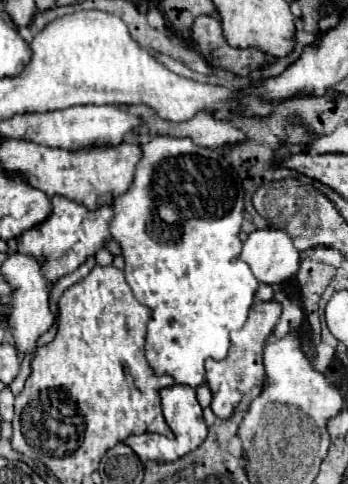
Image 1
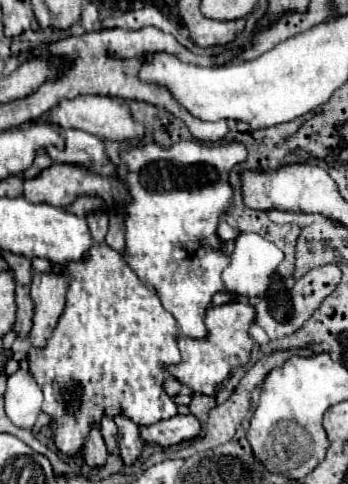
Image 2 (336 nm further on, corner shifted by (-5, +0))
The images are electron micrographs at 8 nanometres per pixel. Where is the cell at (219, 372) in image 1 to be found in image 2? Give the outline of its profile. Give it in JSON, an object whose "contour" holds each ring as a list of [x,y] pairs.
{"contour":[[[233,301],[225,305],[213,305],[205,309],[203,321],[207,327],[207,337],[191,339],[191,337],[177,337],[177,345],[181,349],[181,363],[165,365],[165,371],[175,377],[179,383],[193,389],[193,393],[213,395],[217,385],[223,383],[231,369],[237,369],[249,361],[249,353],[253,341],[249,337],[249,325],[255,319],[255,311],[249,303]]]}

